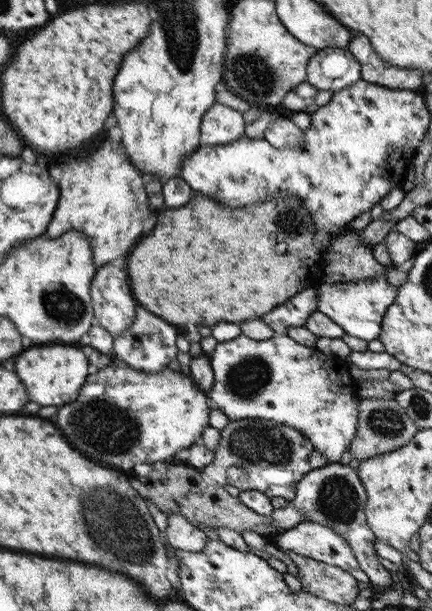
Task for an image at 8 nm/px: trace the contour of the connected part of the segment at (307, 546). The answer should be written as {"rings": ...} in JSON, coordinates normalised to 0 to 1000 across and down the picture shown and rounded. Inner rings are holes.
{"rings":[[[701,851],[671,866],[648,869],[632,881],[637,895],[655,905],[674,902],[775,925],[803,935],[826,951],[856,954],[831,930],[806,889],[762,863]]]}

